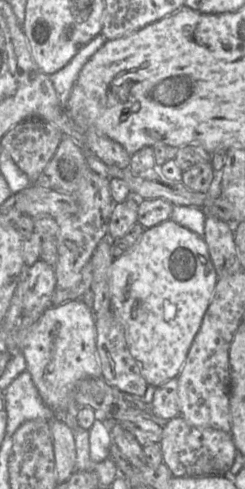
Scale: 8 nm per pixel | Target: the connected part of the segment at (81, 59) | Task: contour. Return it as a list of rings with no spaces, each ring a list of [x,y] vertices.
[[[97,35],[83,46],[67,65],[49,75],[57,94],[61,98],[67,98],[83,66],[106,41],[105,36]]]

